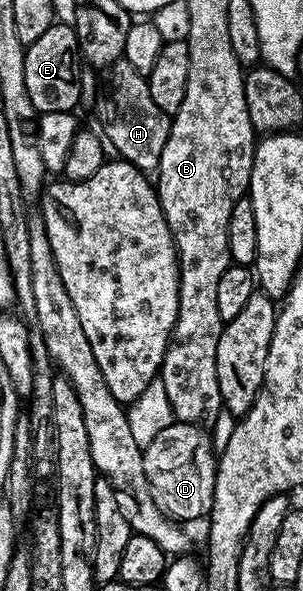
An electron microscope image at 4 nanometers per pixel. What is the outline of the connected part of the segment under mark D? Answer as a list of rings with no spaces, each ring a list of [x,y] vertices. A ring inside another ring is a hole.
[[[171,424],[143,450],[145,479],[157,507],[168,517],[180,522],[206,518],[211,512],[217,454],[210,436],[198,425]]]

